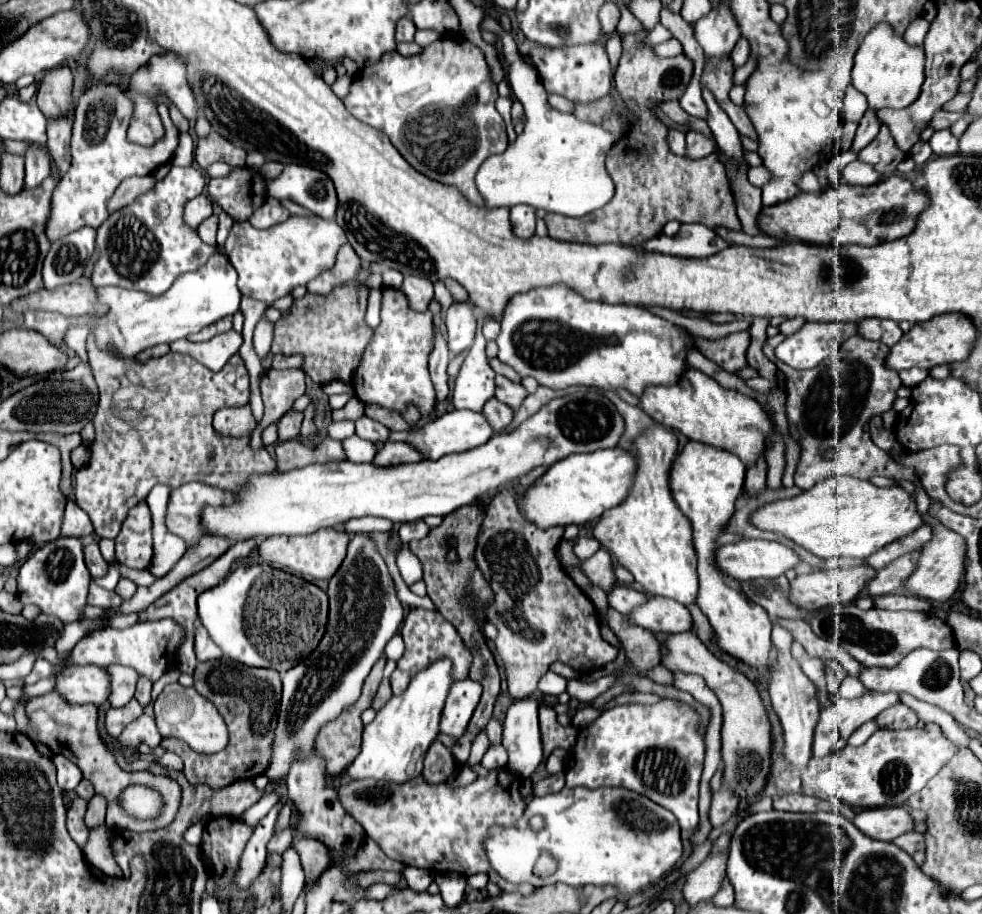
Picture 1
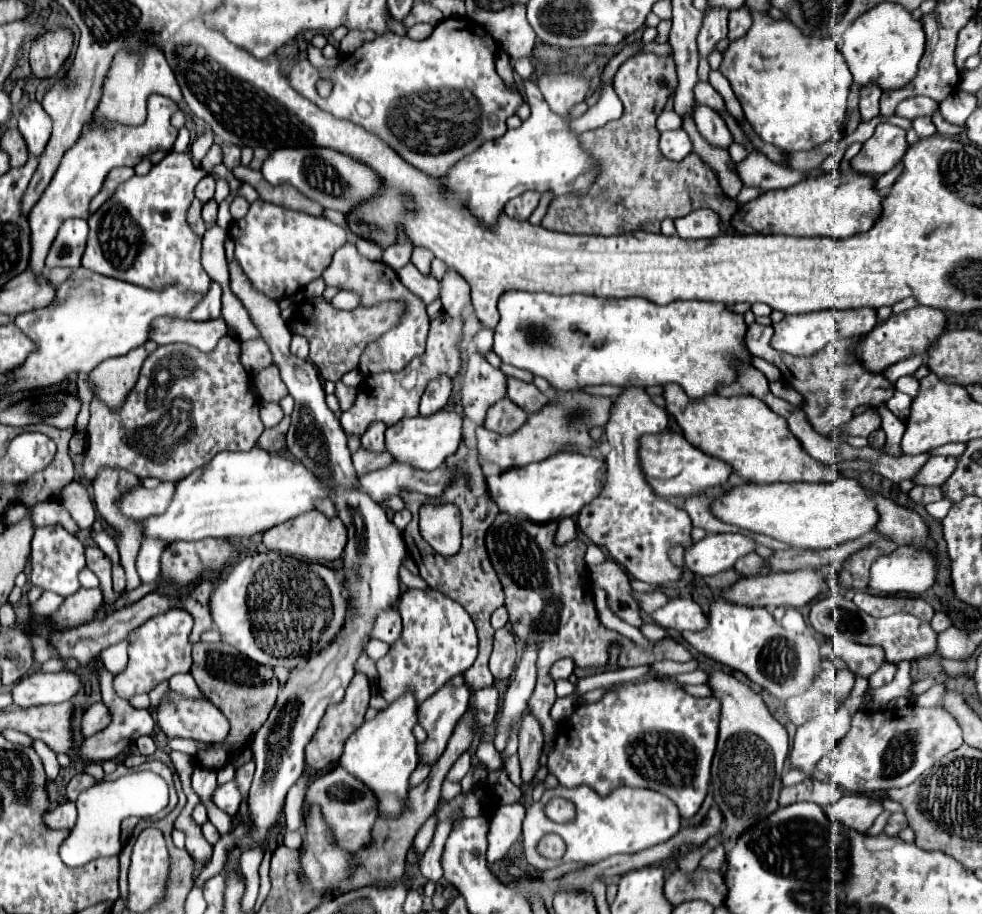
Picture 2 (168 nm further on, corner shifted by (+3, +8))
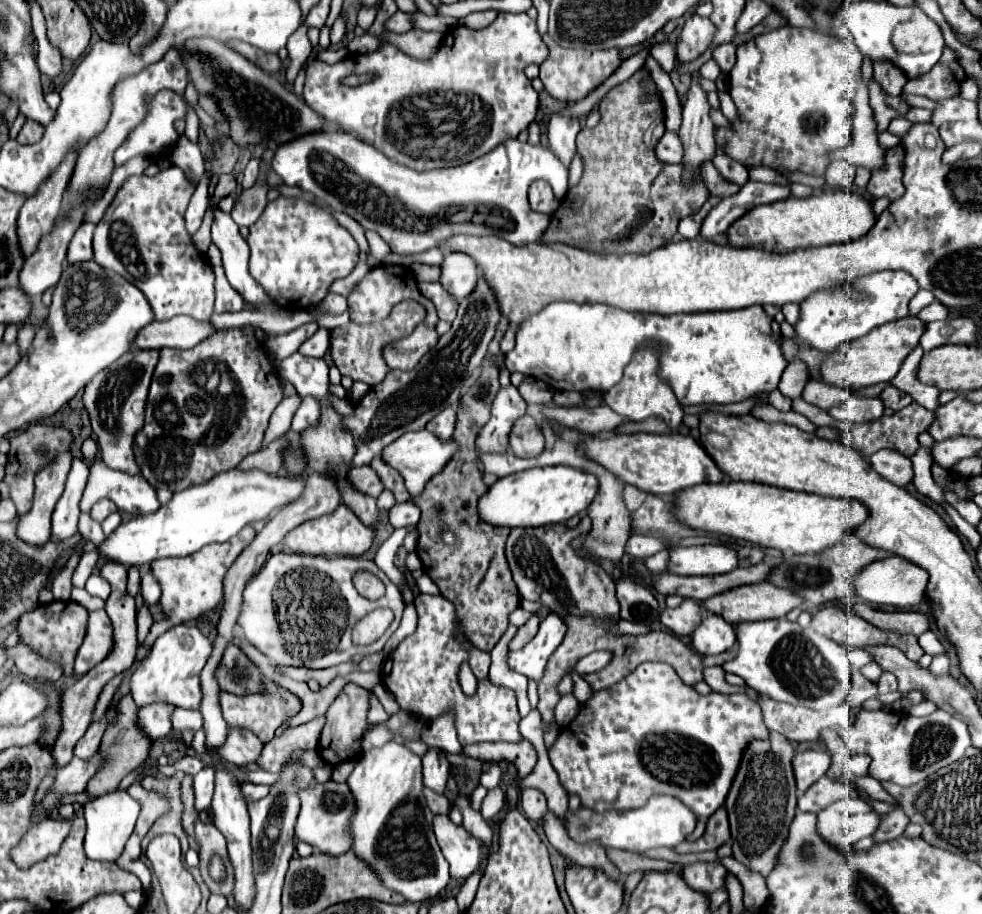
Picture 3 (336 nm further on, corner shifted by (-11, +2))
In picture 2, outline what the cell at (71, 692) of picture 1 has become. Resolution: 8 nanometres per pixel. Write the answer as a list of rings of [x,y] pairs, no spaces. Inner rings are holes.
[[[64,669],[60,673],[34,673],[18,681],[12,689],[14,705],[32,707],[70,701],[82,689],[80,675]]]

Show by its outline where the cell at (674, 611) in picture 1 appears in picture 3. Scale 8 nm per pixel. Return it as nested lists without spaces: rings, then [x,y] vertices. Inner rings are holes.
[[[706,615],[692,633],[692,645],[702,655],[720,655],[736,643],[736,629],[718,615]]]

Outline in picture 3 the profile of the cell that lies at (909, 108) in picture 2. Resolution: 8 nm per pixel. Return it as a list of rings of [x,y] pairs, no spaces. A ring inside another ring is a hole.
[[[874,79],[870,81],[868,89],[870,89],[870,107],[878,121],[878,131],[884,131],[894,117],[904,115],[904,111],[908,111],[908,105],[900,97],[892,97],[884,93]]]

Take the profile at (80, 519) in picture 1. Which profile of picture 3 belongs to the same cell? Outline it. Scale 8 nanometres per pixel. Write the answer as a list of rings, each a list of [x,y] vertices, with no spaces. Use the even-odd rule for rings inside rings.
[[[102,499],[102,501],[98,501],[94,507],[92,507],[92,511],[90,511],[90,515],[92,515],[92,519],[94,521],[98,521],[98,523],[102,523],[110,513],[114,513],[114,511],[118,511],[118,507],[112,503],[112,501],[108,501],[108,499]]]

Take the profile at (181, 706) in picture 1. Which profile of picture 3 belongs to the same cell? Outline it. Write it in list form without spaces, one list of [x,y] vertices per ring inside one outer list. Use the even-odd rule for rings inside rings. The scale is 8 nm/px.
[[[230,729],[224,747],[220,747],[220,755],[238,767],[246,767],[248,763],[258,761],[262,749],[264,743],[252,731]]]

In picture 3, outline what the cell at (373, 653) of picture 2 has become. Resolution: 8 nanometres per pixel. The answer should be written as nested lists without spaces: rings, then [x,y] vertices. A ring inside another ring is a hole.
[[[408,603],[406,609],[404,609],[404,617],[402,617],[402,621],[400,621],[400,627],[398,627],[396,633],[388,639],[388,643],[384,645],[384,655],[390,655],[390,653],[396,649],[396,645],[398,645],[408,633],[412,633],[414,629],[416,629],[416,607],[414,607],[414,603]]]

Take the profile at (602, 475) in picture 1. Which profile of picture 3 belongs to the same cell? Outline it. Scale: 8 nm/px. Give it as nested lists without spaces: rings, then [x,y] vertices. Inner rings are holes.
[[[540,467],[540,469],[528,469],[520,471],[508,477],[498,479],[494,485],[488,487],[486,495],[478,499],[478,515],[480,519],[486,519],[486,523],[494,527],[542,527],[548,523],[566,523],[574,515],[582,515],[584,509],[592,503],[594,495],[598,491],[598,481],[590,473],[576,471],[574,467]]]

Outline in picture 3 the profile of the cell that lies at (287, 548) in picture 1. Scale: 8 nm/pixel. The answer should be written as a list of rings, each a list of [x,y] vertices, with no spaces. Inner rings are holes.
[[[340,503],[334,513],[322,515],[318,519],[312,519],[308,523],[302,523],[300,527],[292,529],[284,537],[284,545],[300,555],[322,555],[322,557],[334,557],[334,555],[348,555],[348,557],[360,557],[364,551],[370,549],[374,541],[374,531],[372,527],[366,527],[352,515],[352,511]]]

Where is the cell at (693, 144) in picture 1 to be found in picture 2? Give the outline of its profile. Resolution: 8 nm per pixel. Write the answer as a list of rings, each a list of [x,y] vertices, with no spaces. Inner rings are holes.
[[[684,129],[666,131],[660,135],[660,151],[672,161],[682,161],[692,153],[692,141]]]

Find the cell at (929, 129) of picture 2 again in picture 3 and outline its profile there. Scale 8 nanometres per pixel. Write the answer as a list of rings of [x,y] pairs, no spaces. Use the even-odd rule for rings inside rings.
[[[910,107],[904,115],[908,121],[912,123],[930,123],[930,117],[932,117],[932,111],[928,109],[920,109],[920,107]]]

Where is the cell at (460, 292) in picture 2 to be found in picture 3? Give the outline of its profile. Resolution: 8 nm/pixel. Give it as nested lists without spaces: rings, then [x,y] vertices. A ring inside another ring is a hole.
[[[460,251],[444,253],[440,269],[440,283],[444,289],[448,289],[448,293],[452,293],[456,299],[464,299],[472,293],[478,279],[478,265],[470,255]]]

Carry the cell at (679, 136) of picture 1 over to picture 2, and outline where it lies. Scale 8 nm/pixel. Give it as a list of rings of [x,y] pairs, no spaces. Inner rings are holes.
[[[662,111],[658,117],[658,131],[672,131],[682,127],[682,117],[678,117],[674,111]]]

